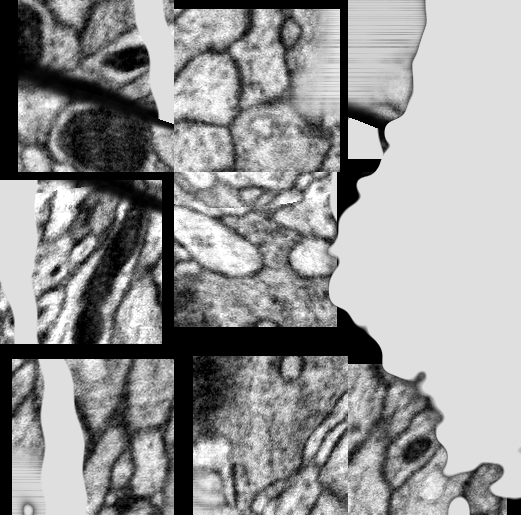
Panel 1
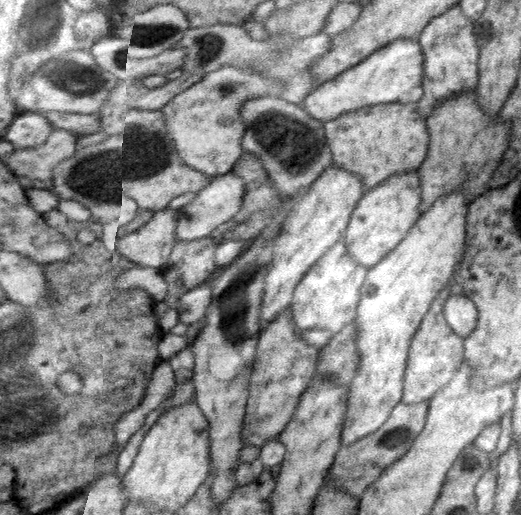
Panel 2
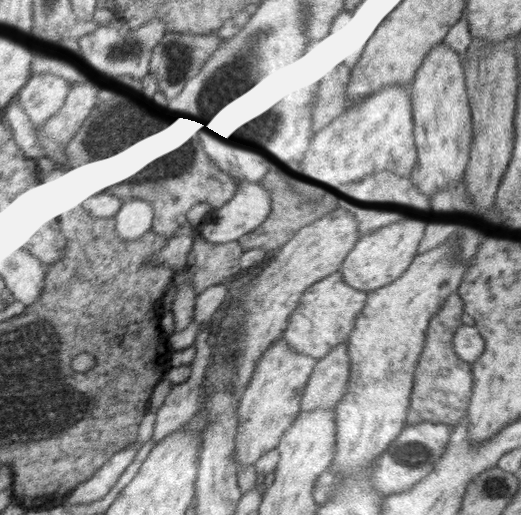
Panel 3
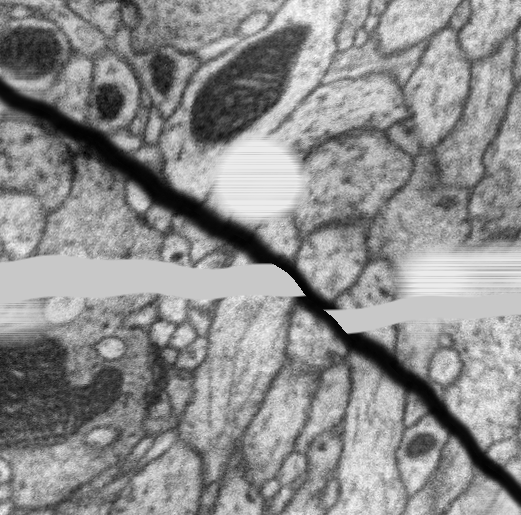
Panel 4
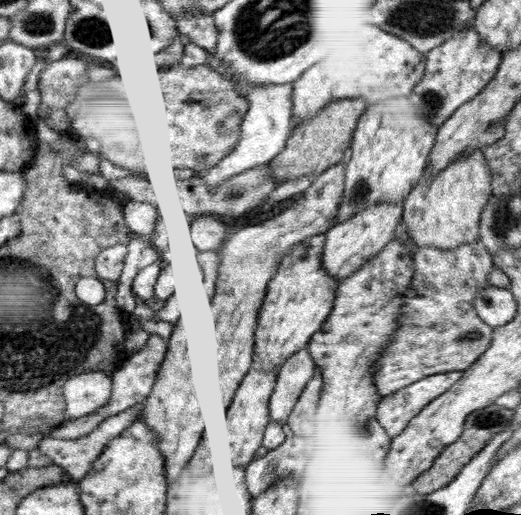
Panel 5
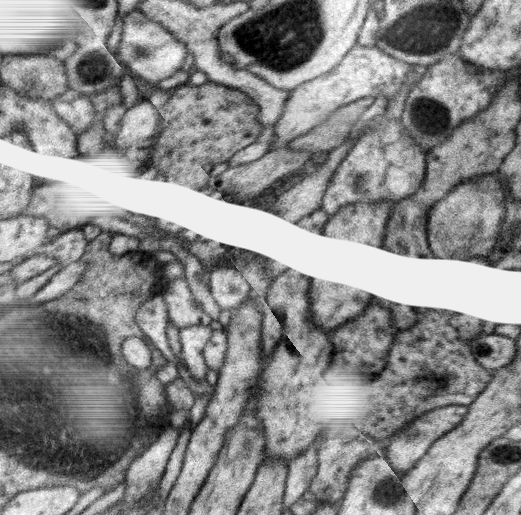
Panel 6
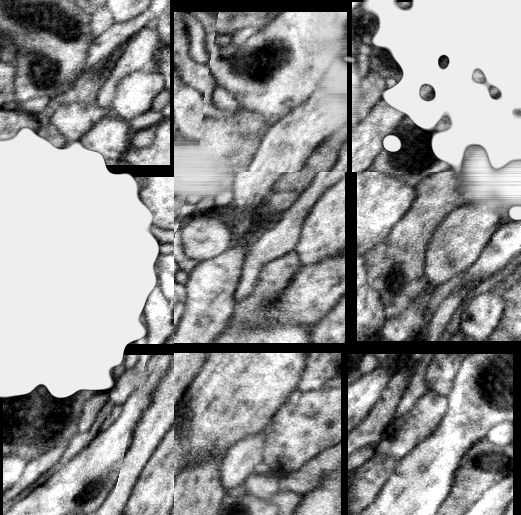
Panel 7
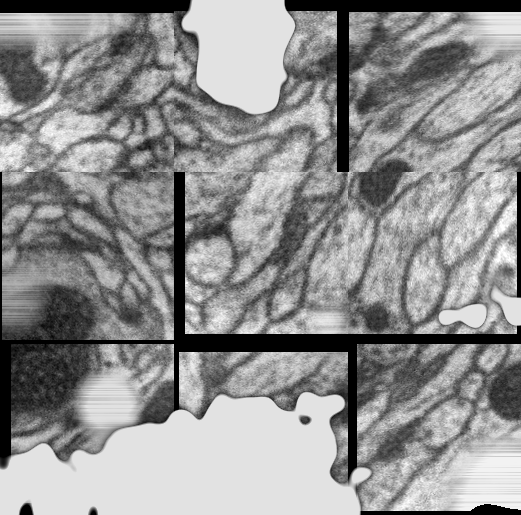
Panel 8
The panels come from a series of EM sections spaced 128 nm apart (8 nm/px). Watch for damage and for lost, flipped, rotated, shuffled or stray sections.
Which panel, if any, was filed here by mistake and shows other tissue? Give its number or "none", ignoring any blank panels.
none

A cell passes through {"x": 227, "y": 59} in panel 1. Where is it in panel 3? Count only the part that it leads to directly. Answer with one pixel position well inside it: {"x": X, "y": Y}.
{"x": 388, "y": 131}

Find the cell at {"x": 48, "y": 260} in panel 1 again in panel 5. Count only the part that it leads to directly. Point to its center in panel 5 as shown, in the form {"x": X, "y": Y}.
{"x": 194, "y": 197}

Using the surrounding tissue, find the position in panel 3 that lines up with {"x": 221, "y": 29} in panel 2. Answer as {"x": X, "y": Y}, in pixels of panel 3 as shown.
{"x": 204, "y": 31}

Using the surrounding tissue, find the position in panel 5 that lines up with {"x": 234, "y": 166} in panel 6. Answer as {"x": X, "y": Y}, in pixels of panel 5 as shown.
{"x": 224, "y": 170}

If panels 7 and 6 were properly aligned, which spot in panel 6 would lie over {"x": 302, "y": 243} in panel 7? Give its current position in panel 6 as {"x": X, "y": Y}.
{"x": 326, "y": 200}

